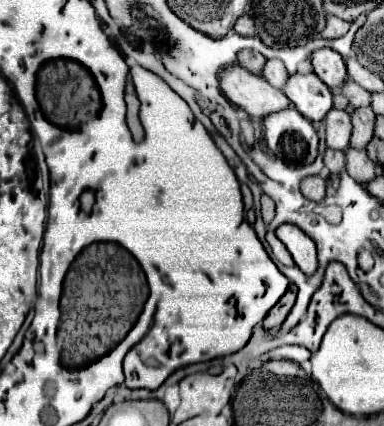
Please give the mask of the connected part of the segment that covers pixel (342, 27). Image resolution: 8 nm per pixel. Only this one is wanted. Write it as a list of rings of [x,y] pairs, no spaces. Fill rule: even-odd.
[[[327,17],[327,27],[323,29],[321,37],[323,39],[335,39],[335,37],[343,37],[349,31],[349,23],[337,17]]]

